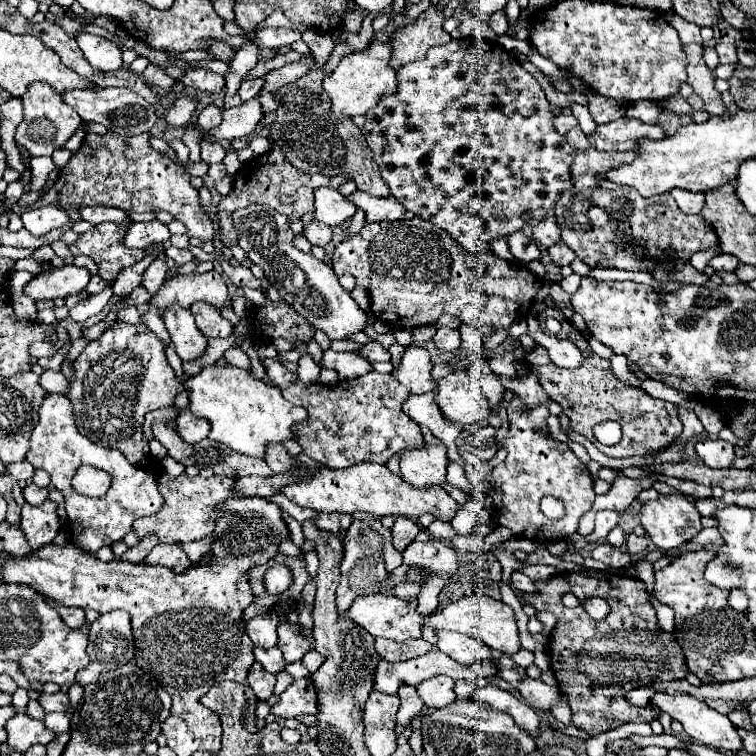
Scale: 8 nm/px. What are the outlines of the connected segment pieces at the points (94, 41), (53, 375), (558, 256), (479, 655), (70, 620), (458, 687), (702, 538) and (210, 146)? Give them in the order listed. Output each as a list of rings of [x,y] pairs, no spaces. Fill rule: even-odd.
[[[81,31],[77,43],[91,67],[99,71],[115,71],[121,67],[121,49],[113,41]]]
[[[46,370],[39,383],[45,387],[45,390],[48,393],[56,393],[66,396],[66,393],[69,389],[69,382],[65,376],[59,371]]]
[[[555,243],[555,245],[551,245],[549,249],[549,257],[553,259],[553,263],[557,263],[557,265],[569,265],[573,259],[575,259],[575,253],[565,245],[565,243]]]
[[[437,631],[437,637],[437,649],[447,653],[457,663],[479,663],[483,659],[491,659],[491,649],[467,635],[459,635],[453,631]]]
[[[53,603],[53,607],[61,615],[65,625],[75,629],[75,627],[81,627],[85,623],[85,611],[83,609],[79,609],[79,607],[63,607],[63,605],[55,605],[55,603]]]
[[[459,679],[455,681],[455,693],[457,693],[457,699],[469,699],[469,695],[475,691],[475,683],[473,681],[467,681],[467,679]]]
[[[715,527],[703,529],[703,531],[697,535],[697,539],[693,539],[693,543],[699,543],[701,547],[705,547],[705,545],[715,545],[715,547],[719,547],[719,545],[721,545],[721,535],[719,535],[719,531],[717,531]]]
[[[201,141],[201,159],[205,163],[221,163],[223,157],[225,157],[225,149],[219,145],[219,143],[209,143],[209,141]]]

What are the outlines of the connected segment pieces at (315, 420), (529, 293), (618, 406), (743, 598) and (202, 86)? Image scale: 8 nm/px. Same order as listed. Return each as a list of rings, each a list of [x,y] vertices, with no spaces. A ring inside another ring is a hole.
[[[277,359],[263,361],[263,367],[271,381],[281,389],[283,397],[309,411],[309,421],[299,425],[299,435],[295,437],[305,455],[329,469],[345,469],[365,461],[387,463],[397,451],[423,443],[421,427],[401,409],[411,393],[407,393],[407,387],[395,381],[393,375],[369,371],[357,379],[339,381],[327,387],[321,383],[305,385],[297,373],[287,371]]]
[[[413,217],[395,223],[367,223],[357,235],[341,241],[333,251],[333,271],[337,275],[351,273],[357,285],[365,287],[371,295],[371,311],[385,323],[393,323],[393,329],[409,329],[421,325],[435,325],[445,313],[459,321],[481,329],[489,335],[495,327],[509,327],[515,319],[525,319],[531,313],[531,303],[543,285],[543,281],[519,263],[499,259],[495,253],[471,253],[463,249],[451,235],[437,225]]]
[[[535,347],[531,353],[527,353],[527,357],[523,359],[523,365],[537,373],[543,389],[563,407],[563,413],[571,419],[573,431],[591,439],[591,443],[609,457],[633,457],[633,455],[655,457],[657,453],[667,449],[675,441],[675,437],[681,435],[683,425],[677,417],[677,407],[673,403],[653,399],[643,389],[635,389],[635,387],[621,383],[609,369],[603,371],[601,379],[587,379],[585,375],[589,373],[583,371],[583,367],[589,367],[589,359],[585,359],[585,365],[573,371],[561,369],[549,359],[547,349]],[[563,393],[569,393],[571,397],[565,399]],[[607,419],[613,419],[621,423],[623,427],[623,439],[615,447],[601,445],[593,435],[593,425],[599,421],[607,421]]]
[[[733,589],[733,591],[729,593],[729,605],[731,605],[733,609],[737,609],[737,611],[745,611],[745,609],[747,609],[747,603],[749,603],[749,599],[747,599],[747,595],[745,595],[743,591]]]
[[[187,69],[181,83],[185,83],[191,89],[205,91],[205,93],[217,93],[225,87],[225,79],[209,69]]]

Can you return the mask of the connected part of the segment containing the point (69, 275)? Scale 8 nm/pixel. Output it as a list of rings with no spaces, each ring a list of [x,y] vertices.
[[[63,265],[59,269],[51,269],[47,273],[35,275],[25,287],[23,293],[31,299],[55,299],[55,297],[67,297],[81,293],[91,275],[83,267],[75,265]]]

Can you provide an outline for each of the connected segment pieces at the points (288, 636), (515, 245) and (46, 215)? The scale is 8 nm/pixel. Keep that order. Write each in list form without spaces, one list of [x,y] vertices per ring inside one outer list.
[[[291,621],[281,623],[277,631],[279,631],[277,647],[281,649],[281,653],[283,653],[287,663],[293,663],[293,661],[301,659],[311,649],[313,639],[311,637],[303,637],[299,633],[299,625],[297,623],[291,623]]]
[[[522,231],[516,232],[508,237],[511,253],[516,260],[529,263],[529,261],[539,261],[541,251],[533,239],[529,239]]]
[[[45,205],[45,207],[33,209],[29,213],[23,213],[21,219],[23,219],[25,229],[29,229],[37,237],[49,233],[55,227],[63,227],[65,223],[69,223],[65,209],[61,209],[57,205]]]

